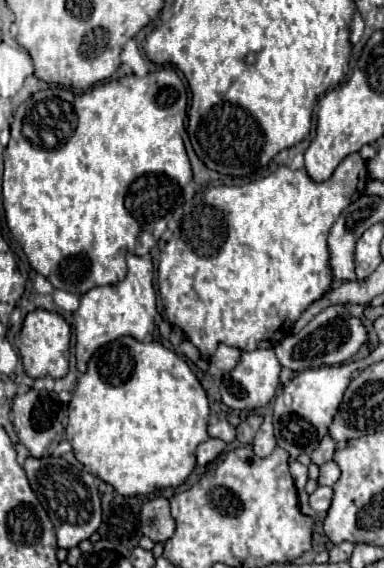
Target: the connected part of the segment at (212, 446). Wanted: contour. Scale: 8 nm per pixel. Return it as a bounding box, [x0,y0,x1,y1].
[196,438,226,466]

